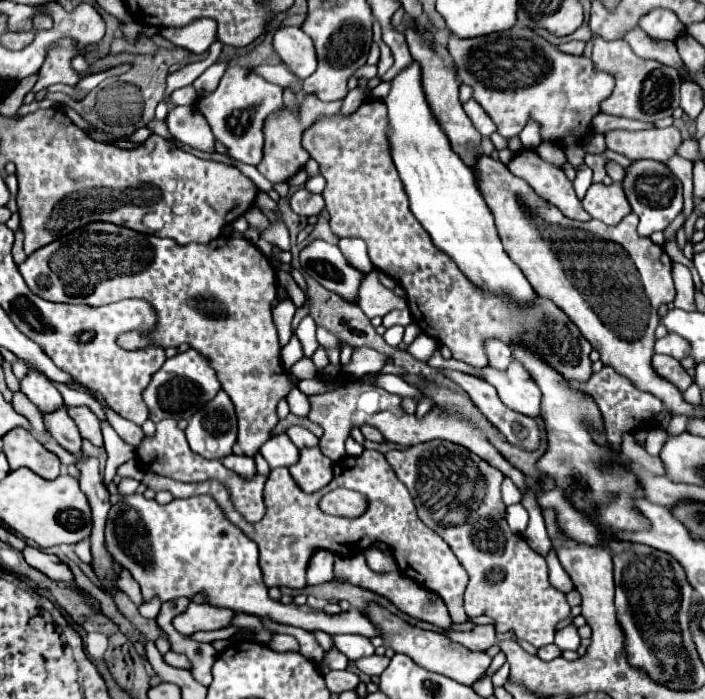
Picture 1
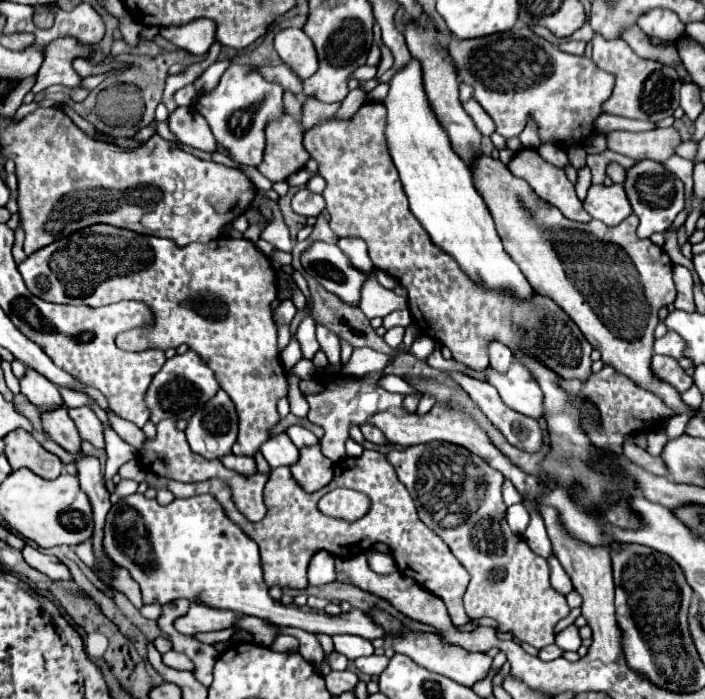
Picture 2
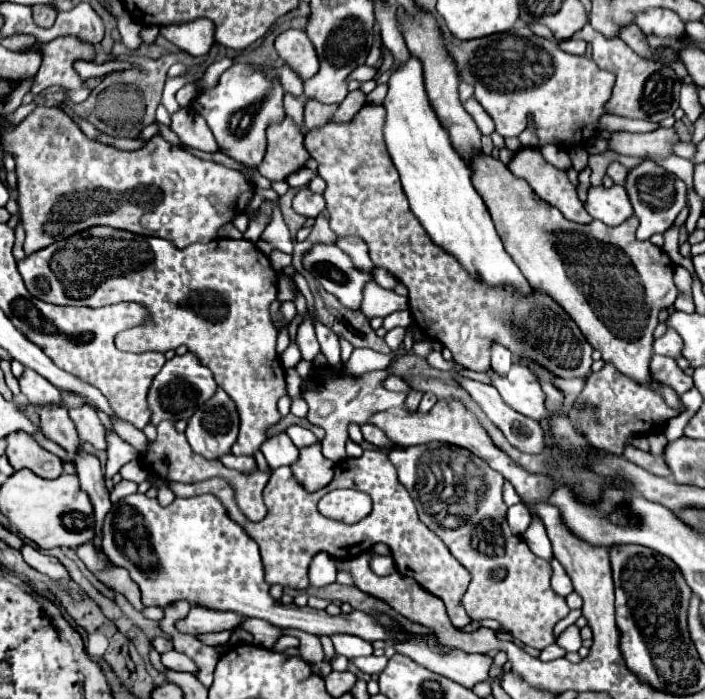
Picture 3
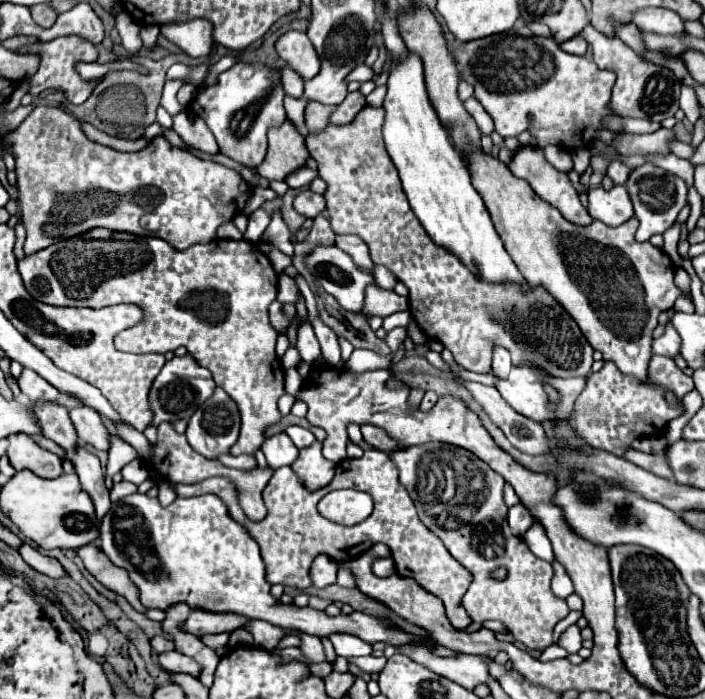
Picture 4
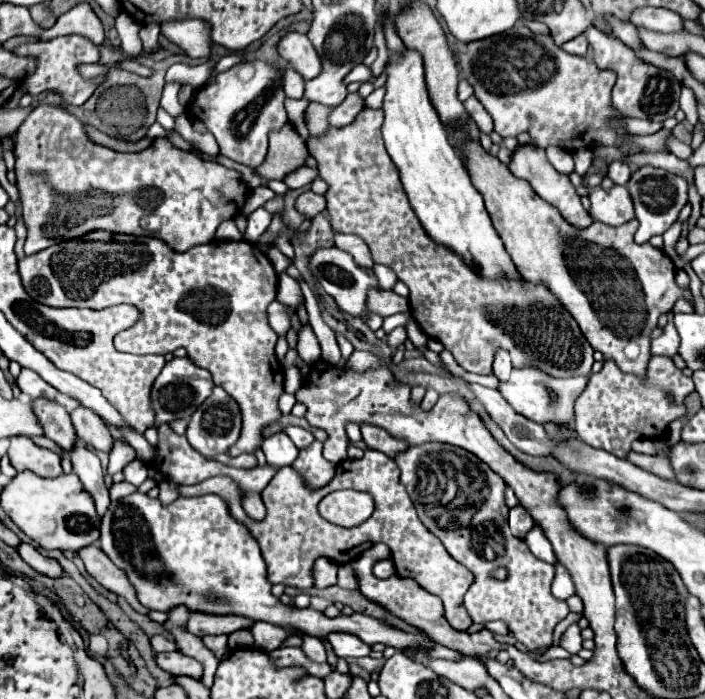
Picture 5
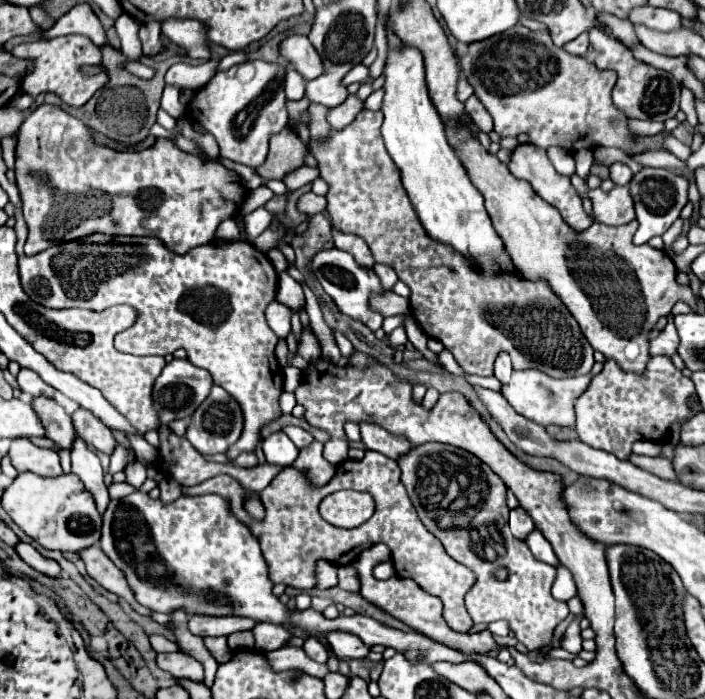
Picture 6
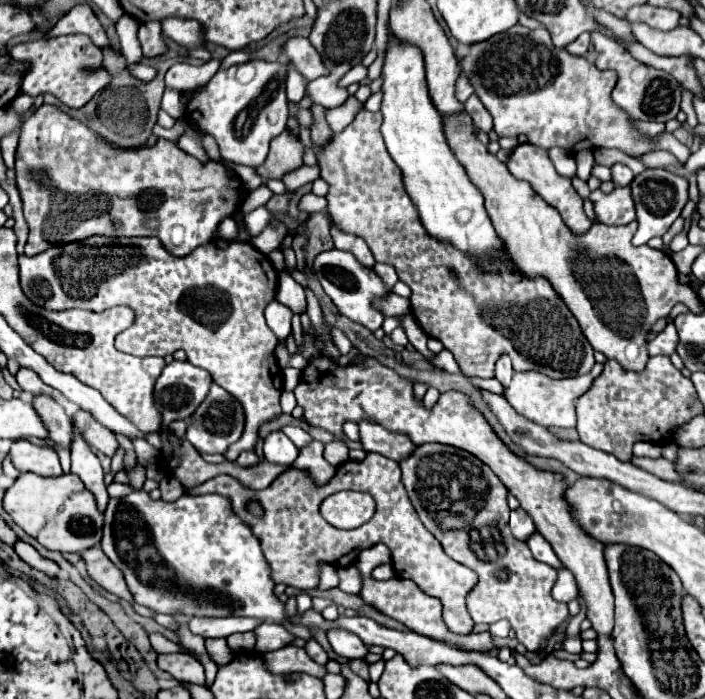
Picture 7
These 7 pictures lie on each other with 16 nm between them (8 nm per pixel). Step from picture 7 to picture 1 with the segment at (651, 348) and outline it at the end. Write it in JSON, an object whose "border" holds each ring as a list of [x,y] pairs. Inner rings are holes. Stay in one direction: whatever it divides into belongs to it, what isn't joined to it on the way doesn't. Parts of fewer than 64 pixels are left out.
{"border":[[[666,334],[664,338],[656,340],[656,352],[660,354],[668,354],[668,356],[674,356],[678,360],[686,358],[688,356],[688,342],[676,334]]]}

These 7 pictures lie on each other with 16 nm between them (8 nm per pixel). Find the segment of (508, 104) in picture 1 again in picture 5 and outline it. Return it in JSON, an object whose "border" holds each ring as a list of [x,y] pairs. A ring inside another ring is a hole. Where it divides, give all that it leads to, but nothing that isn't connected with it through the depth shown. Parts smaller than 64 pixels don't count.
{"border":[[[524,24],[504,34],[466,44],[466,50],[454,50],[460,76],[474,86],[474,96],[494,118],[494,130],[506,136],[530,132],[536,146],[562,146],[566,150],[586,148],[594,142],[616,146],[626,130],[610,128],[608,118],[618,116],[610,104],[610,92],[616,74],[598,70],[584,56],[572,56],[558,48],[550,36],[538,36]],[[582,138],[582,144],[576,144]]]}

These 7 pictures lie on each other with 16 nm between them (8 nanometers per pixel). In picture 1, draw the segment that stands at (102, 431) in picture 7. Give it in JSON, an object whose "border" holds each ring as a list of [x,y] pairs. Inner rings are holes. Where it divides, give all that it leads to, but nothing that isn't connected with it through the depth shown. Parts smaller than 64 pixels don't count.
{"border":[[[68,406],[70,418],[76,422],[82,438],[88,438],[92,444],[102,446],[102,432],[98,424],[98,416],[88,406]]]}

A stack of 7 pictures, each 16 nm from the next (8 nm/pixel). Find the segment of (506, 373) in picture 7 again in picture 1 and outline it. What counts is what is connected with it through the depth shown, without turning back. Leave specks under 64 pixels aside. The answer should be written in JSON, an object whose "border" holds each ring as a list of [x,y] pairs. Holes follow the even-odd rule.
{"border":[[[484,340],[484,350],[488,356],[488,364],[498,368],[498,370],[506,370],[512,356],[510,356],[510,348],[500,342],[500,340]]]}

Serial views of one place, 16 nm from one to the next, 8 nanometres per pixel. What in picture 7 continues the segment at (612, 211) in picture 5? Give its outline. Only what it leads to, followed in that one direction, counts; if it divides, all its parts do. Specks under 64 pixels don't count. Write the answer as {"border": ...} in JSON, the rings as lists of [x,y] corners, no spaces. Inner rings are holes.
{"border":[[[616,186],[610,194],[604,194],[600,188],[592,190],[590,200],[594,204],[598,222],[604,222],[610,226],[622,226],[636,220],[634,202],[628,186]]]}

